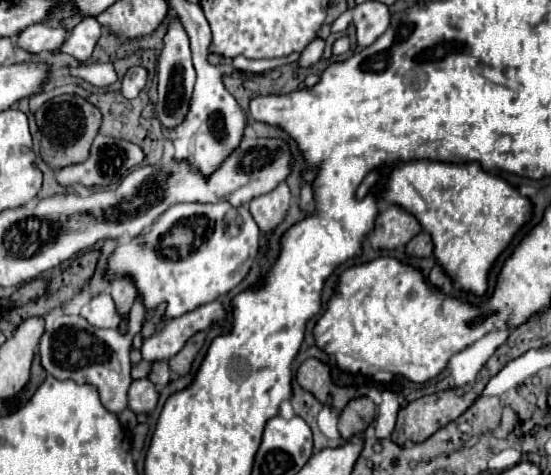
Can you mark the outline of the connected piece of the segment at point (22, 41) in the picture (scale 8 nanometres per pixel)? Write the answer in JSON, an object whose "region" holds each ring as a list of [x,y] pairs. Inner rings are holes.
{"region":[[[43,23],[29,25],[17,35],[19,47],[29,53],[55,51],[63,45],[65,39],[67,39],[67,31],[63,27],[49,27]]]}

